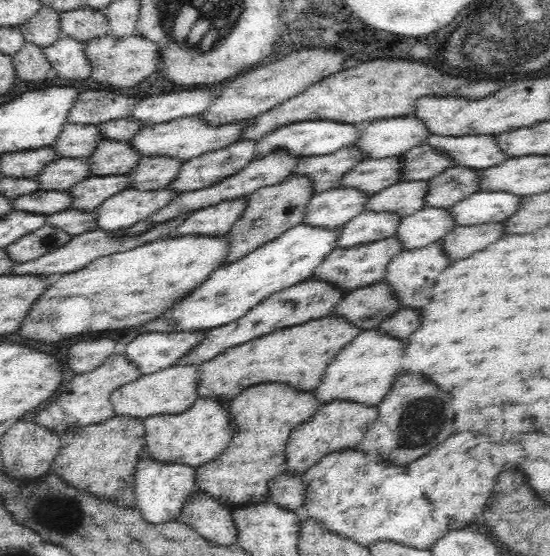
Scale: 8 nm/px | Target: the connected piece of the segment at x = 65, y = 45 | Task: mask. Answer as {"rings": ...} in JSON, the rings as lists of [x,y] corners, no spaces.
{"rings":[[[61,35],[52,45],[42,48],[46,59],[53,68],[53,75],[64,79],[88,79],[92,74],[92,66],[84,51],[84,42]]]}

